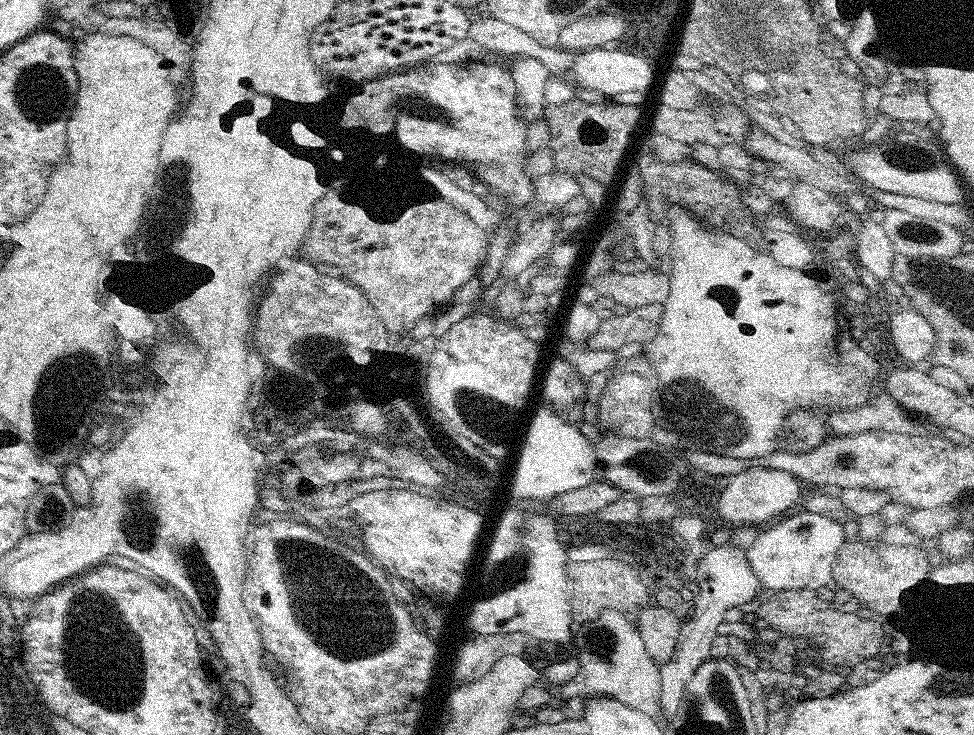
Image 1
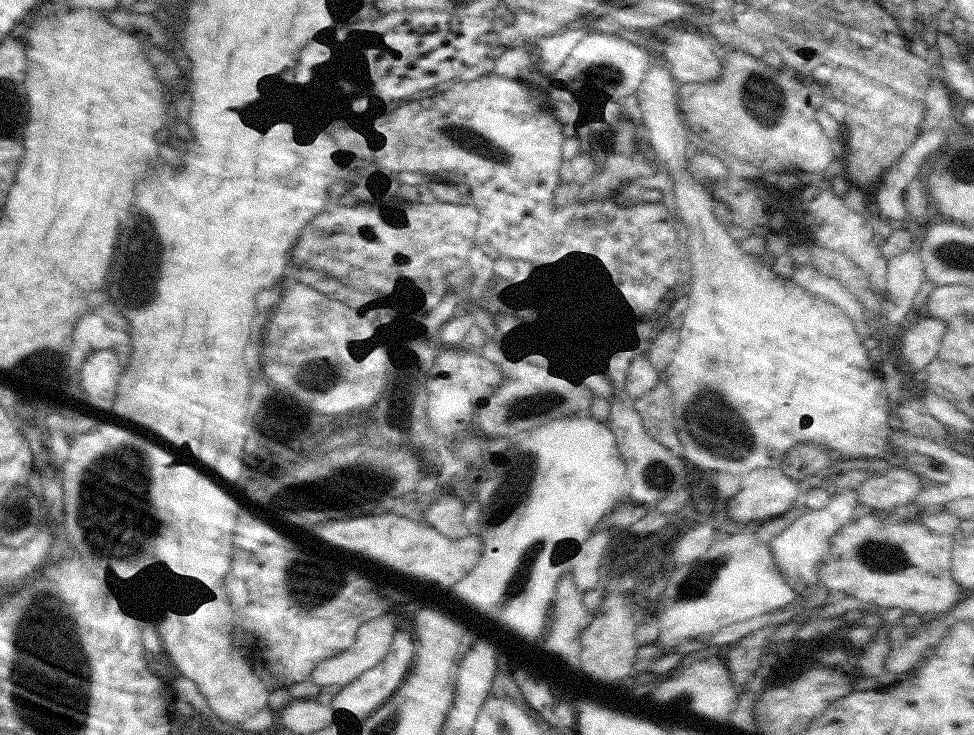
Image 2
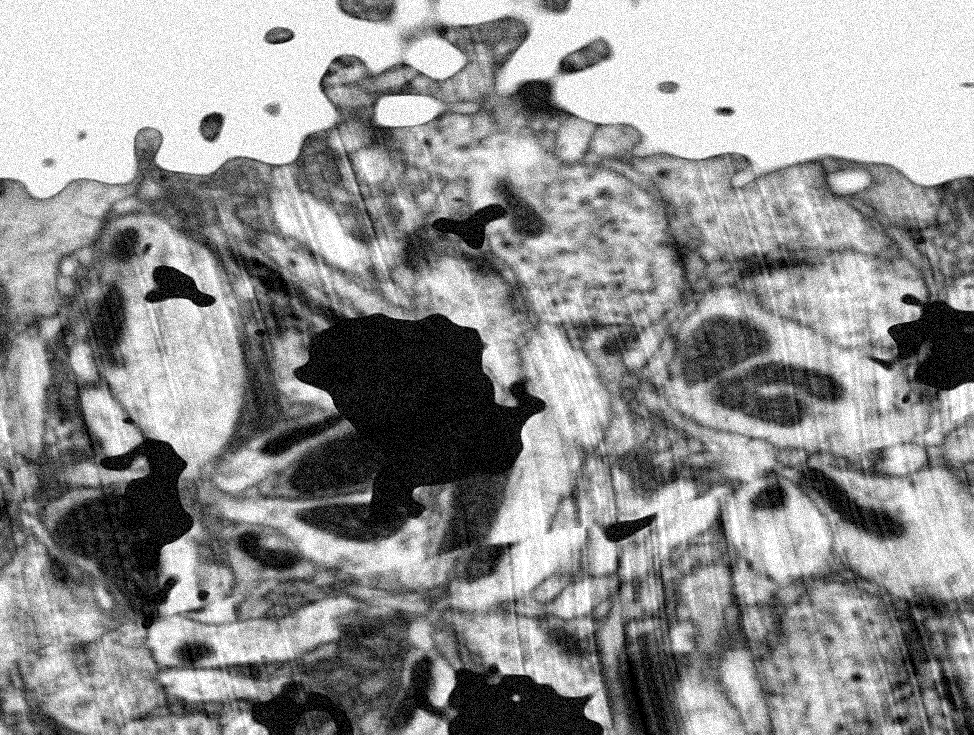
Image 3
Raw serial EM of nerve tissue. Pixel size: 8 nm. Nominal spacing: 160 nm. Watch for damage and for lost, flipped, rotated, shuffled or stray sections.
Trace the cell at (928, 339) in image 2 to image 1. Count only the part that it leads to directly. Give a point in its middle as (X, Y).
(913, 334)

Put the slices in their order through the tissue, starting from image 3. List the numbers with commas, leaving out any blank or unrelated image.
3, 2, 1

